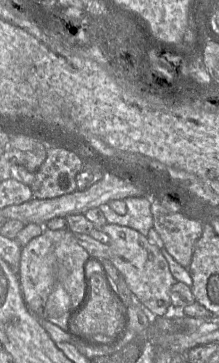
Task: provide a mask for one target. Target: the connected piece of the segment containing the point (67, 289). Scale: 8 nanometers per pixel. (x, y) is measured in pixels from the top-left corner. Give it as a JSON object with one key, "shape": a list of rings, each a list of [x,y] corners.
{"shape":[[[45,228],[40,236],[22,247],[18,280],[29,310],[36,317],[45,319],[66,331],[71,310],[84,298],[87,285],[84,268],[90,258],[68,228],[61,230]]]}

